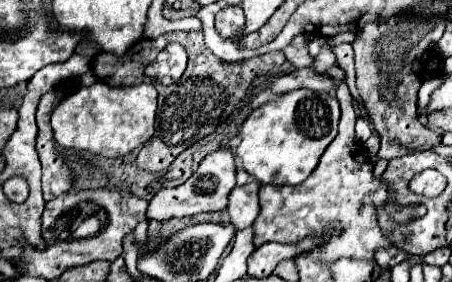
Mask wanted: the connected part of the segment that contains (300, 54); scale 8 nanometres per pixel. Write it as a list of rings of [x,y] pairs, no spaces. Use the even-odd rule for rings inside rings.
[[[303,34],[295,36],[293,42],[283,50],[283,54],[295,68],[311,68],[315,62],[315,58],[307,50],[307,38]]]

